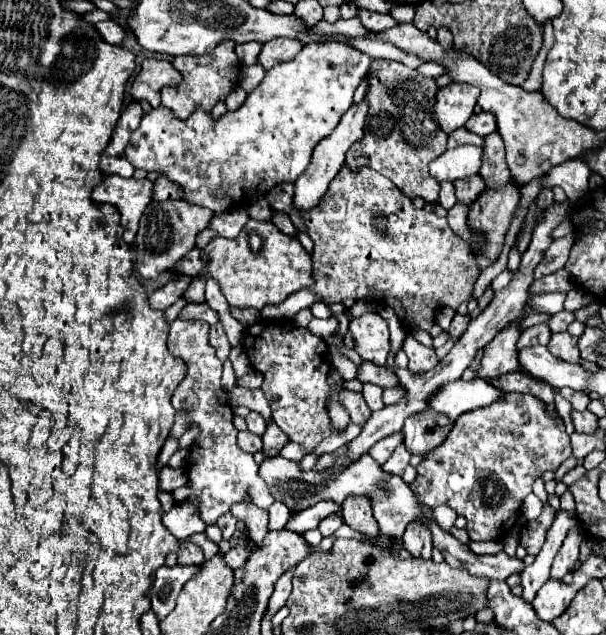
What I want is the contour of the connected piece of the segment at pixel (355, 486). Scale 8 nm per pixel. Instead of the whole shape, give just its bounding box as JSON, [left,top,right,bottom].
[259,455,423,539]

